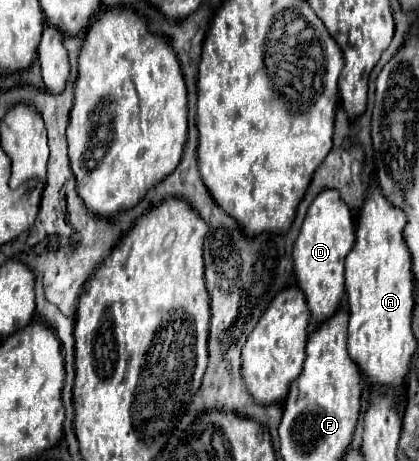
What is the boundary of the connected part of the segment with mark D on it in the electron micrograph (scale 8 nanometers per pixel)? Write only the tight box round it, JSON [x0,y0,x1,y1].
[293,188,355,322]

